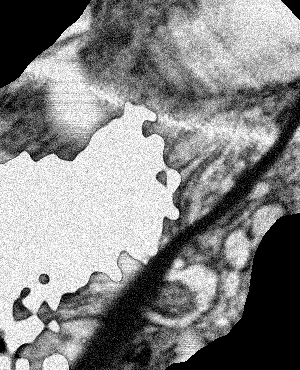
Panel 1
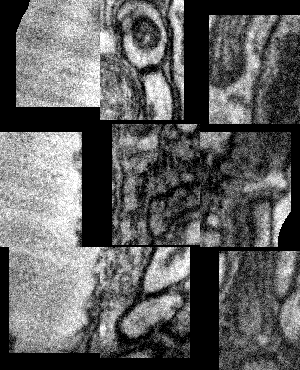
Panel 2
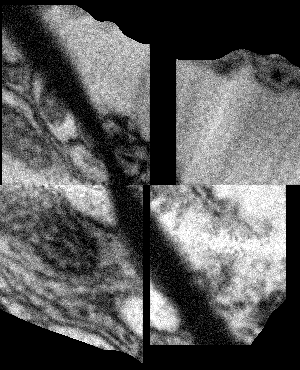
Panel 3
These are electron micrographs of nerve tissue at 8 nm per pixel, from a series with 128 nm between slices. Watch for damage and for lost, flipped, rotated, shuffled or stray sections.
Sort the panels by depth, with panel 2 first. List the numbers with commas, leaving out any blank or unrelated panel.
2, 3, 1

